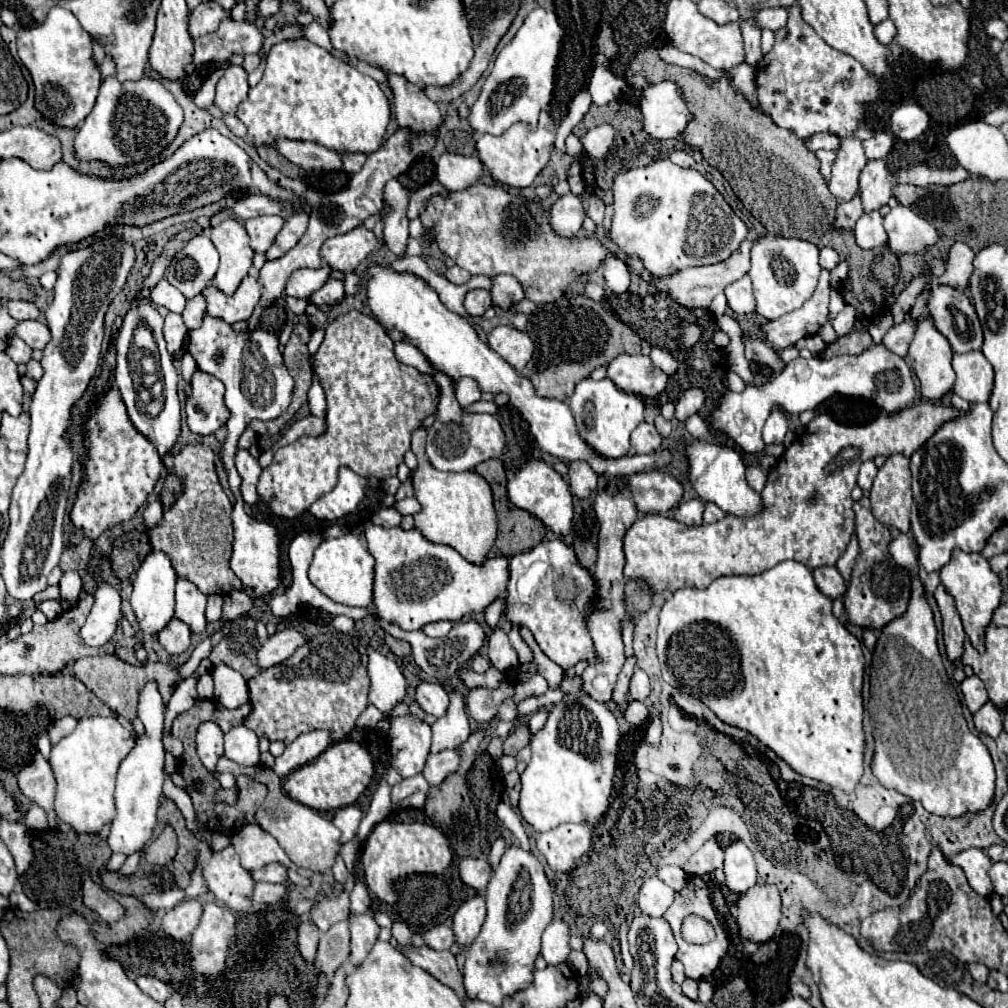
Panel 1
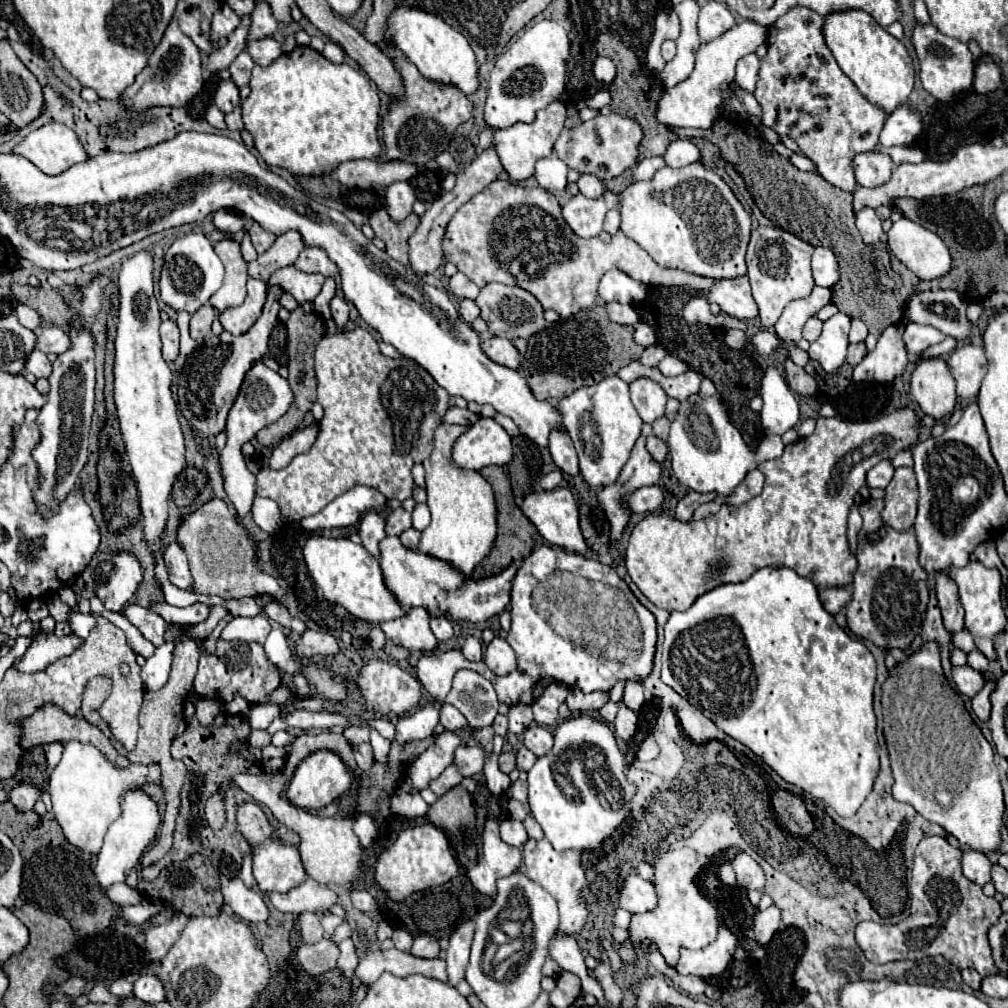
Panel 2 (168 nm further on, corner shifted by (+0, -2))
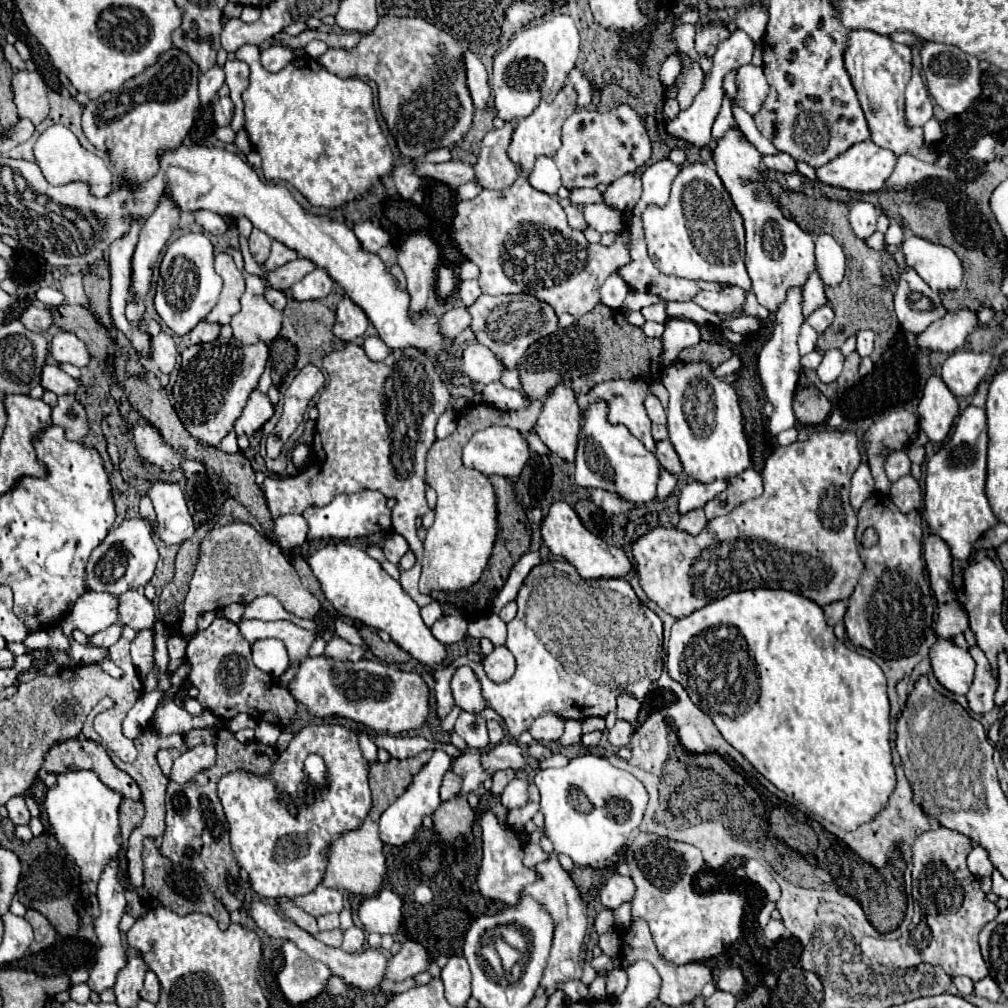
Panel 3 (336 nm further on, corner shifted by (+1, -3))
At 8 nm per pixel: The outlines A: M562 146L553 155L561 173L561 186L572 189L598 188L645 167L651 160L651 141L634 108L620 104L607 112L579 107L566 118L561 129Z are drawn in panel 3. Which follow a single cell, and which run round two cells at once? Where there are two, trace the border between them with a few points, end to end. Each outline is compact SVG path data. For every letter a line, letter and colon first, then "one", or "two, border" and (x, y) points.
A: one

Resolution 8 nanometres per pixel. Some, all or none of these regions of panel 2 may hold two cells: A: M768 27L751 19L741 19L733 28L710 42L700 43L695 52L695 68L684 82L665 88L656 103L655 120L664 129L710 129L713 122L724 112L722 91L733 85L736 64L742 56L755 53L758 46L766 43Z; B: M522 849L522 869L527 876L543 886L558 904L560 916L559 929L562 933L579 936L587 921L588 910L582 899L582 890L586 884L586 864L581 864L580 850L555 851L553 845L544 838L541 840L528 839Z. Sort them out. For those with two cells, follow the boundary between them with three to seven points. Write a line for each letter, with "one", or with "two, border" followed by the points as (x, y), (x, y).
A: one
B: one

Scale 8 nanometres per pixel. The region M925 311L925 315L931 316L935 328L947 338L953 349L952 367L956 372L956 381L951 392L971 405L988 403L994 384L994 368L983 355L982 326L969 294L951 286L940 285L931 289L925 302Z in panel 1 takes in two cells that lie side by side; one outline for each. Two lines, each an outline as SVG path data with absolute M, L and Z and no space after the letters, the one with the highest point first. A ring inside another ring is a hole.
M947 285L933 288L925 302L925 311L925 315L931 316L935 328L947 338L953 353L964 354L974 350L982 351L982 326L974 308L974 303L972 303L972 299L967 292Z
M983 351L954 353L952 367L956 372L956 381L951 392L971 405L988 403L994 384L994 368Z

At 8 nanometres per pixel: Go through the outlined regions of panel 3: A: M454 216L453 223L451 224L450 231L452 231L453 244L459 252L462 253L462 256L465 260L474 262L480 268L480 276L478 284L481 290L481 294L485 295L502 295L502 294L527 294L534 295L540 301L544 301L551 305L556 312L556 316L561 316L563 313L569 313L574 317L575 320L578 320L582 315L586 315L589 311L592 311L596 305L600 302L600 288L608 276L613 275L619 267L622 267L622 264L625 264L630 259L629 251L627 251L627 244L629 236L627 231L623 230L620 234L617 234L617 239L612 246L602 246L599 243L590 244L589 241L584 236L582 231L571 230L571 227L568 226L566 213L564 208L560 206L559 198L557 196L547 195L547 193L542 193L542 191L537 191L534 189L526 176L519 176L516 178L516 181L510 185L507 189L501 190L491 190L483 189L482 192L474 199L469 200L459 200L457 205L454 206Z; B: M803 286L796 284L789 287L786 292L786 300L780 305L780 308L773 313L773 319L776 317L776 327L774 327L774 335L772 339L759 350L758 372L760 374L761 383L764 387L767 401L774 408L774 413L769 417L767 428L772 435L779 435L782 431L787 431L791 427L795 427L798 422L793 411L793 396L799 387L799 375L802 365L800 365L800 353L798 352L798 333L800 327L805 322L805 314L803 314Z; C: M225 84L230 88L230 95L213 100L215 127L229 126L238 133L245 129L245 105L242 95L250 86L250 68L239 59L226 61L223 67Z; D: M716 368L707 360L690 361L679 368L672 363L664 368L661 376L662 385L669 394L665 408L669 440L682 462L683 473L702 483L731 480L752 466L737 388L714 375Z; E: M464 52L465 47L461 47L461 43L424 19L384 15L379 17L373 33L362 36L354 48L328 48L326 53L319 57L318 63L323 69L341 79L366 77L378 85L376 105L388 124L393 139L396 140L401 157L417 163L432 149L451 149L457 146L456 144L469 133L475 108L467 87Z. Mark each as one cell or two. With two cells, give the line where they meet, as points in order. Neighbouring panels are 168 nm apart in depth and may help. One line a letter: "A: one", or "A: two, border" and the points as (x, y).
A: one
B: one
C: two, border (229, 96), (234, 108), (229, 126)
D: one
E: one

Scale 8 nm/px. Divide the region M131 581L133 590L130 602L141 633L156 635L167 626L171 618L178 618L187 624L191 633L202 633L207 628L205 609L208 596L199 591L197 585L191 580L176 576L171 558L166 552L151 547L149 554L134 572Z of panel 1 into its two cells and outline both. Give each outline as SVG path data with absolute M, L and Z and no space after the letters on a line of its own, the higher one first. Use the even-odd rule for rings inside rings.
M151 547L149 554L141 561L139 568L134 572L133 578L131 578L133 590L130 602L141 633L156 635L157 632L167 626L171 618L174 618L174 591L177 578L168 554Z
M178 577L174 591L174 618L178 618L191 633L202 633L207 628L205 609L208 596L199 591L191 580Z

